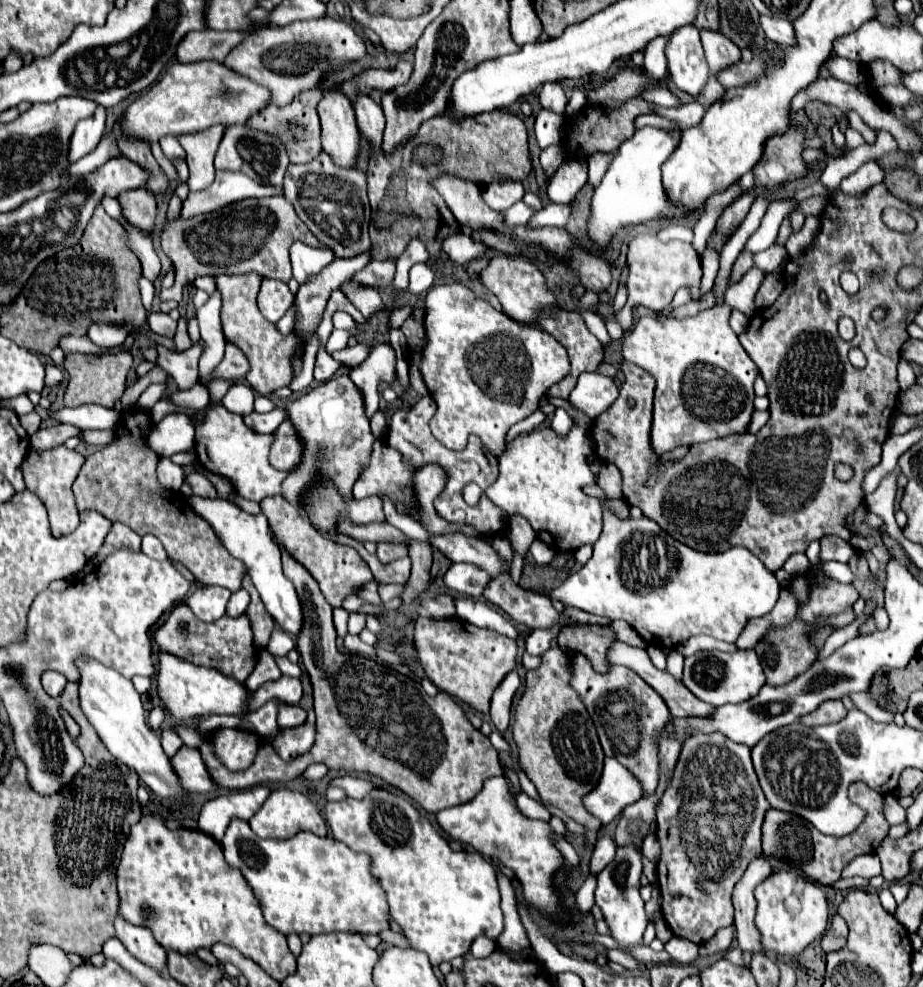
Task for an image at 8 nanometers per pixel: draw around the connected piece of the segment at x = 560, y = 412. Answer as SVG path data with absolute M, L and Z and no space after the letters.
M559 407L559 409L555 411L555 417L553 417L551 427L553 427L559 435L567 435L569 429L571 429L571 425L573 425L573 419L569 417L569 413L567 413L563 407Z

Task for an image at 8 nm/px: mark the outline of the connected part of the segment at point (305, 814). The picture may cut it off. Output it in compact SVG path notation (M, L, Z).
M275 789L269 799L265 801L263 809L257 811L251 819L249 819L251 829L255 831L255 835L259 837L273 837L273 839L287 839L289 835L295 835L299 831L313 831L319 837L327 837L327 823L325 819L319 815L317 807L299 791L289 791L289 789Z

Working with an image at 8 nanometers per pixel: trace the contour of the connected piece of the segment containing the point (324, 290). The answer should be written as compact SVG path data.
M371 251L361 253L353 259L335 259L333 265L325 267L319 275L309 277L309 281L299 287L299 295L295 299L295 305L299 309L295 329L301 333L305 345L315 335L331 293L341 289L341 285L349 281L369 261L371 261Z

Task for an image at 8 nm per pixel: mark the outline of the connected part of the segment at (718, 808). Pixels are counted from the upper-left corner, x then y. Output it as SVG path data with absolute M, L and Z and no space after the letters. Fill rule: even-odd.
M693 731L685 739L681 755L679 755L677 765L675 765L673 775L671 775L671 783L665 789L665 793L663 793L661 801L659 801L659 807L657 807L657 839L661 843L661 857L657 861L657 883L659 883L661 895L663 895L663 907L661 907L661 911L663 911L663 917L665 917L669 929L673 931L675 937L683 937L683 939L687 939L691 943L701 945L701 943L705 943L709 939L699 939L699 937L713 937L713 933L717 933L717 929L733 923L731 891L733 891L735 883L741 879L741 873L745 871L745 867L749 865L749 861L753 861L753 857L761 855L761 825L763 825L765 811L769 811L769 809L771 809L771 805L769 805L769 801L765 799L765 795L763 795L761 787L759 787L759 781L757 781L757 775L755 775L755 769L753 769L753 763L751 763L751 749L747 745L739 745L739 743L727 739L723 733L701 733L701 731ZM697 883L701 883L707 893L697 891Z

